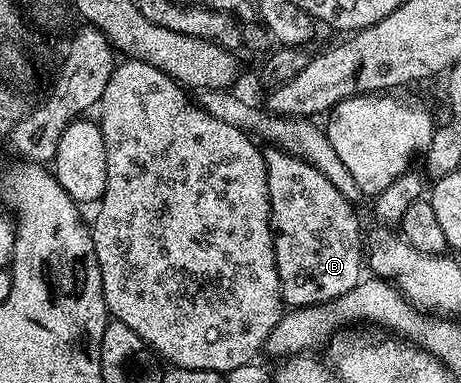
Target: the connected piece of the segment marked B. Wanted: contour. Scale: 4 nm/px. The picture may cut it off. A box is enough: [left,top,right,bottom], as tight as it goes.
[265,149,365,309]

